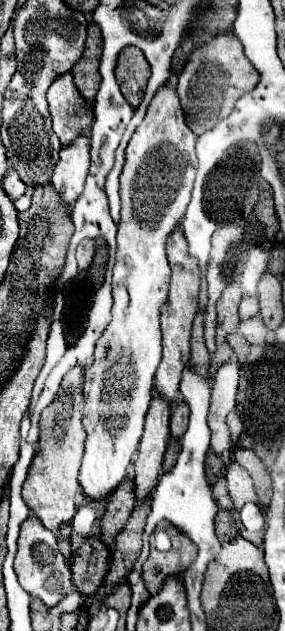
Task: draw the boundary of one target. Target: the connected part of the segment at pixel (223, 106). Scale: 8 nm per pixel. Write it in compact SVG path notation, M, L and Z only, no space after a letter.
M221 33L213 37L209 43L205 43L203 47L191 53L189 63L179 75L179 83L175 91L179 95L187 127L195 135L213 129L221 119L225 119L233 111L237 99L249 93L257 85L257 81L259 75L251 65L251 61L245 57L243 45L235 39L235 35Z

